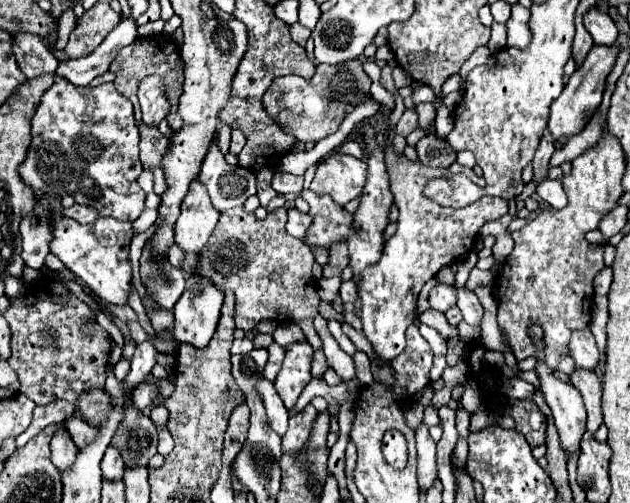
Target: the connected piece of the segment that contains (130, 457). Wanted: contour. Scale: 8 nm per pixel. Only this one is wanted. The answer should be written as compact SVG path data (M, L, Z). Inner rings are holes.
M125 402L123 422L119 424L109 446L115 446L121 452L127 468L135 466L147 468L149 460L157 454L157 444L159 444L157 428L151 422L151 418L141 414L131 402ZM133 422L139 422L141 426L131 428Z

